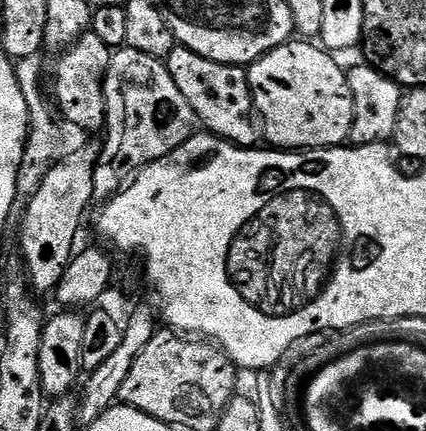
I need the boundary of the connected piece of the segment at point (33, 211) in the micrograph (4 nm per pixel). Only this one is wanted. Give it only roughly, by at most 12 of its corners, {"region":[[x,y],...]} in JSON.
{"region":[[100,147],[58,158],[20,223],[36,290],[53,292],[94,203]]}

